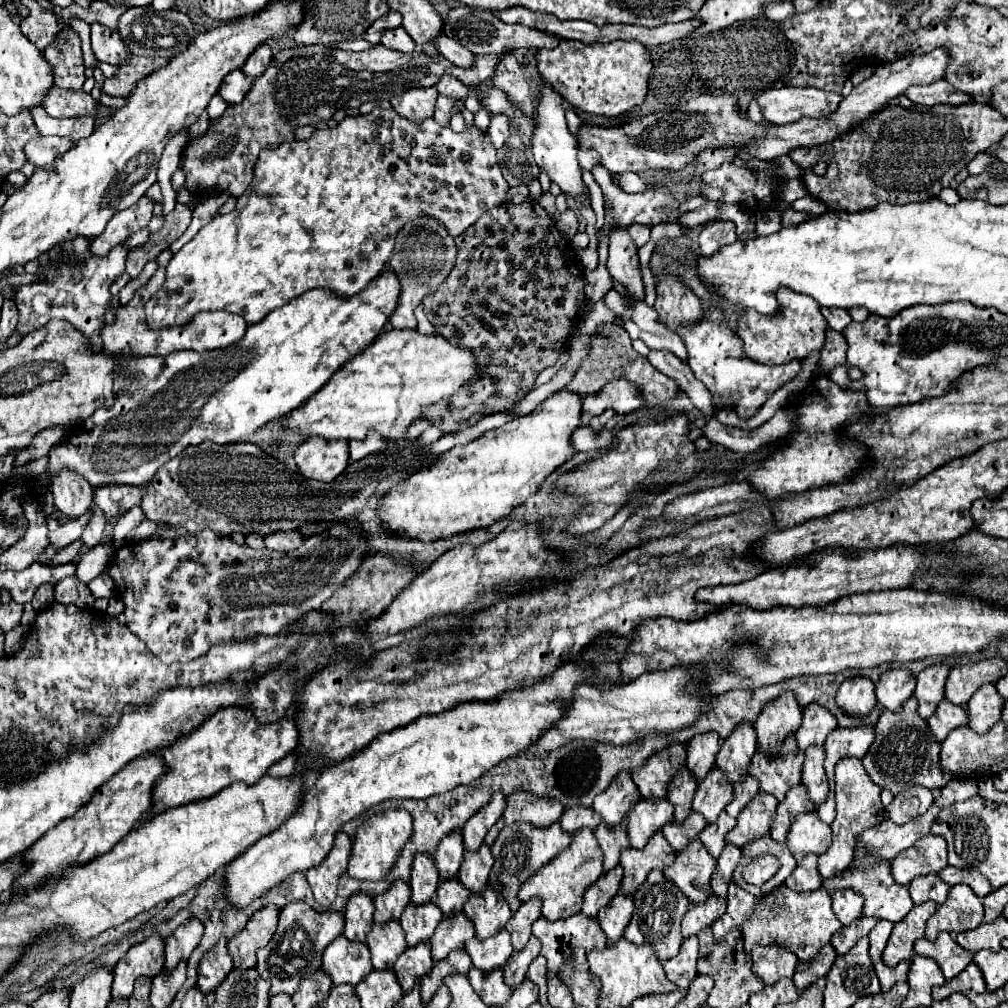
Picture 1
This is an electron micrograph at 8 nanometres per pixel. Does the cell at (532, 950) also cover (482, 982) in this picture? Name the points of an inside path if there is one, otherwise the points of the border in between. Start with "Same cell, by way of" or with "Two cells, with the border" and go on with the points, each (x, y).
Two cells, with the border (501, 968), (501, 970), (503, 971), (504, 983), (506, 983), (506, 985), (513, 992)

